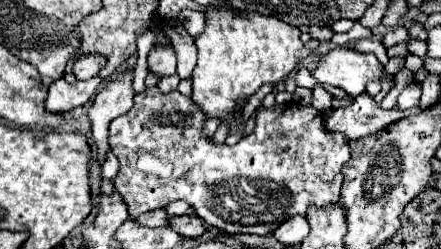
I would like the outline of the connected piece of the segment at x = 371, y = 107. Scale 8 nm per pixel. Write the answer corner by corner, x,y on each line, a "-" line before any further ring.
360,93
348,107
334,109
332,115
324,117
324,121
326,129
330,129
332,133
342,133
346,139
360,139
414,113
420,113
420,109
406,111
380,109
380,105
368,93

